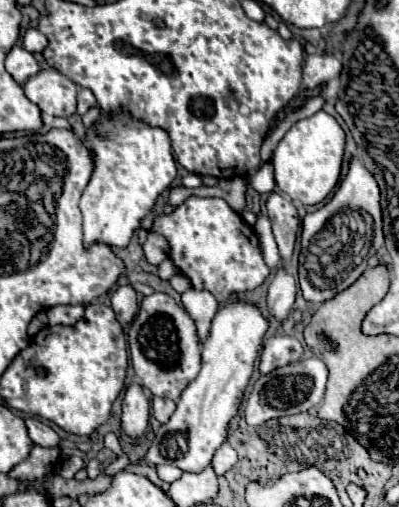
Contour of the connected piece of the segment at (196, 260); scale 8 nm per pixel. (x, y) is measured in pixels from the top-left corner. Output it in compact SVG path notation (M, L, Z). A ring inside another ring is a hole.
M187 199L173 213L157 217L153 231L169 239L169 255L181 273L191 279L193 287L211 291L217 295L219 303L227 301L235 291L251 291L259 287L269 275L269 267L263 261L253 227L245 223L243 235L243 221L239 213L235 213L223 199Z

